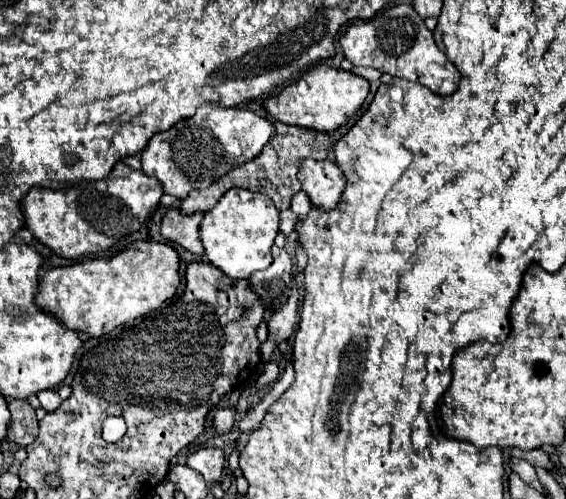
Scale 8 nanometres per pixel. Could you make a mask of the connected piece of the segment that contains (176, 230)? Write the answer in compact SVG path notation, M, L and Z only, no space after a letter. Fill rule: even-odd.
M169 209L161 223L161 233L191 251L193 255L203 255L203 243L199 239L199 223L203 213L183 215L177 209Z

